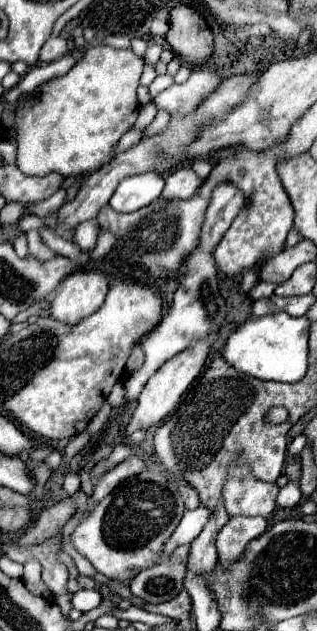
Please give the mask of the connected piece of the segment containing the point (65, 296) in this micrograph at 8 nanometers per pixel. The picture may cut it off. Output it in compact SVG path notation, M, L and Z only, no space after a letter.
M97 268L77 270L63 280L63 286L57 288L57 294L51 302L51 316L59 318L61 322L79 322L79 318L87 318L89 314L99 310L99 306L103 304L103 300L107 296L107 290L109 290L107 274L103 274Z

